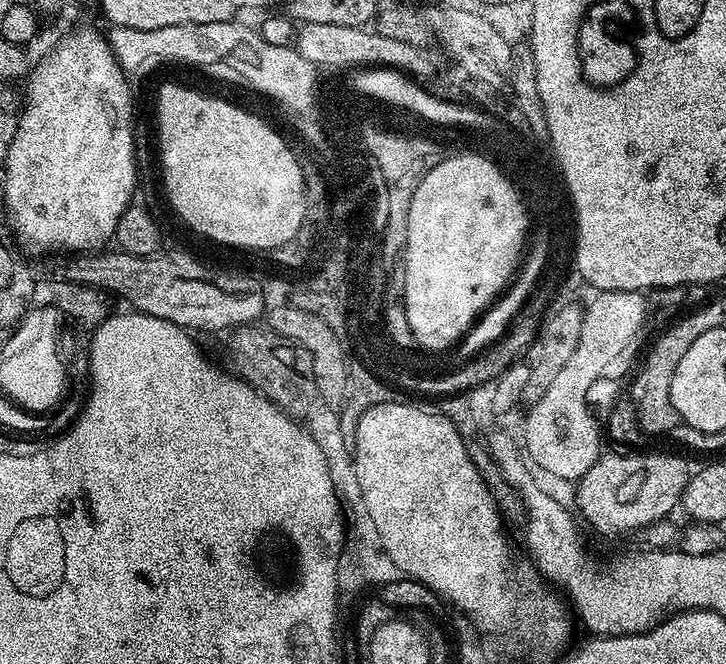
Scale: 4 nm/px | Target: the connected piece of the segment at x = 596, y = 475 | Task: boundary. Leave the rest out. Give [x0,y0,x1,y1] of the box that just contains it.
[575,450,690,536]

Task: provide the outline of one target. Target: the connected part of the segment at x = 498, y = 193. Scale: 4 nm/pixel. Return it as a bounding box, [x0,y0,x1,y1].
[404,154,520,354]

